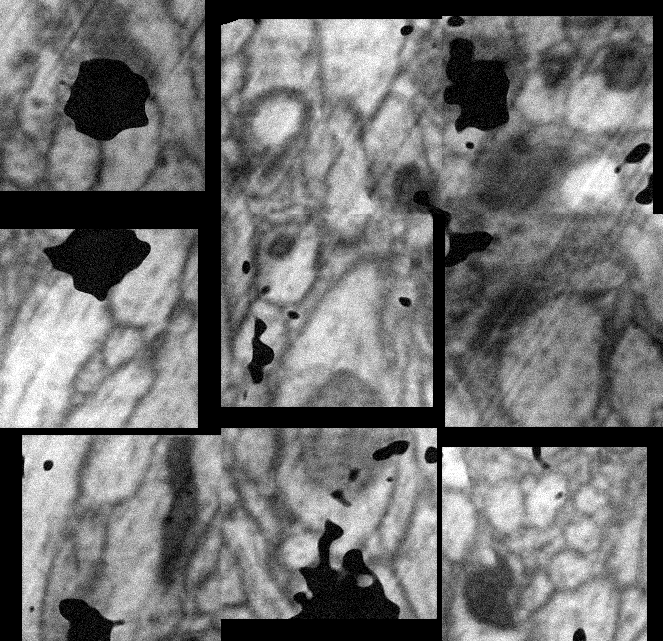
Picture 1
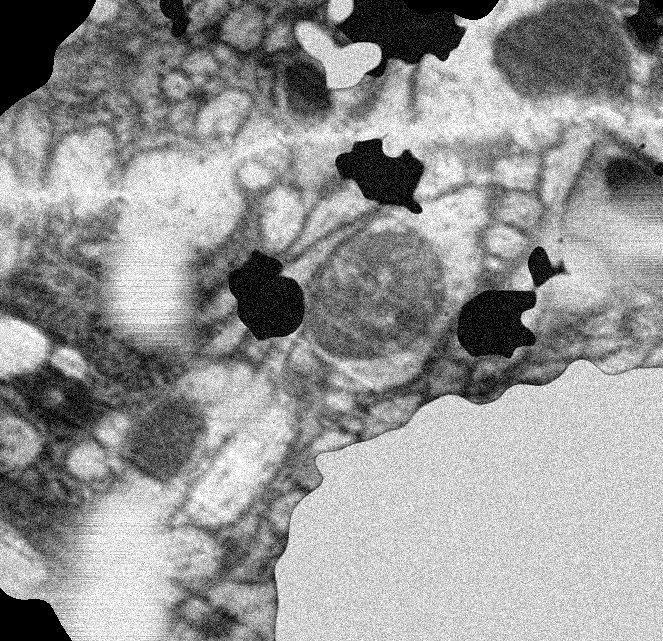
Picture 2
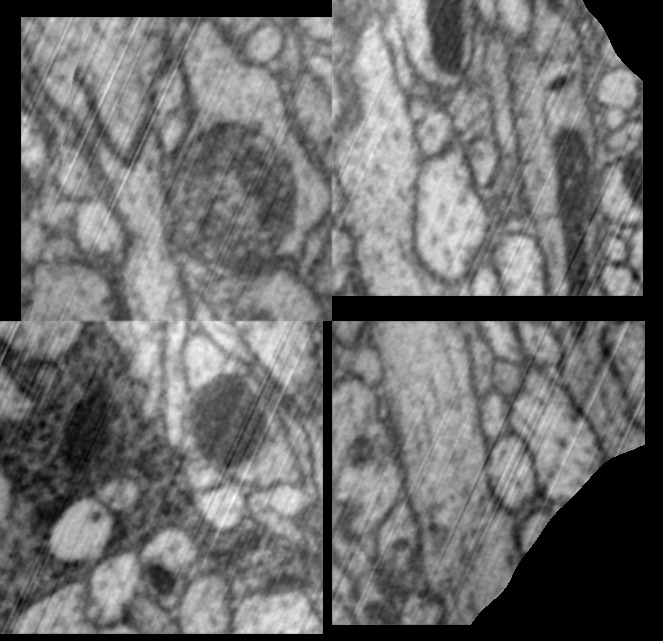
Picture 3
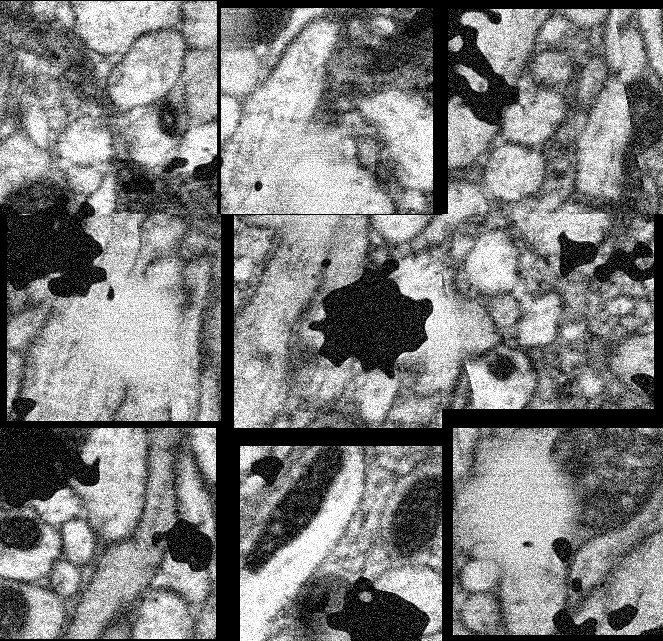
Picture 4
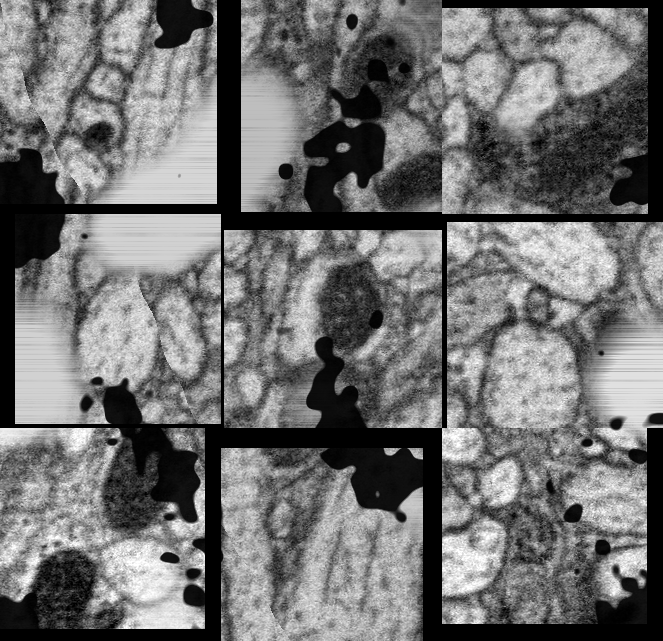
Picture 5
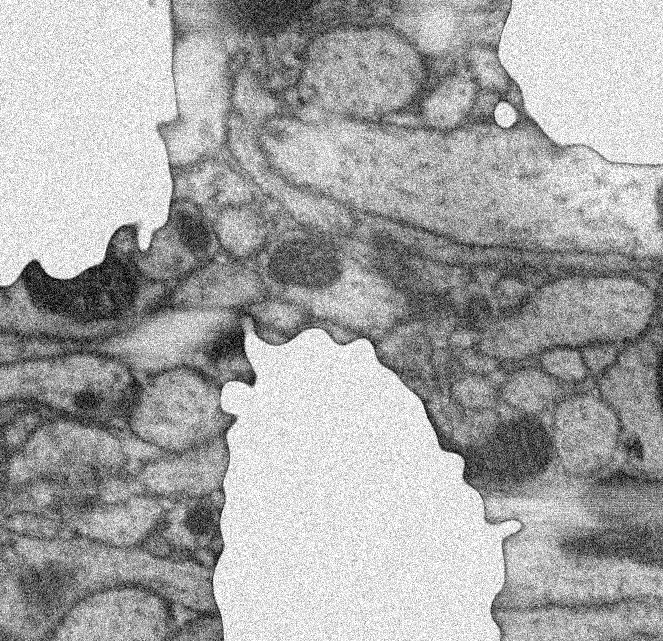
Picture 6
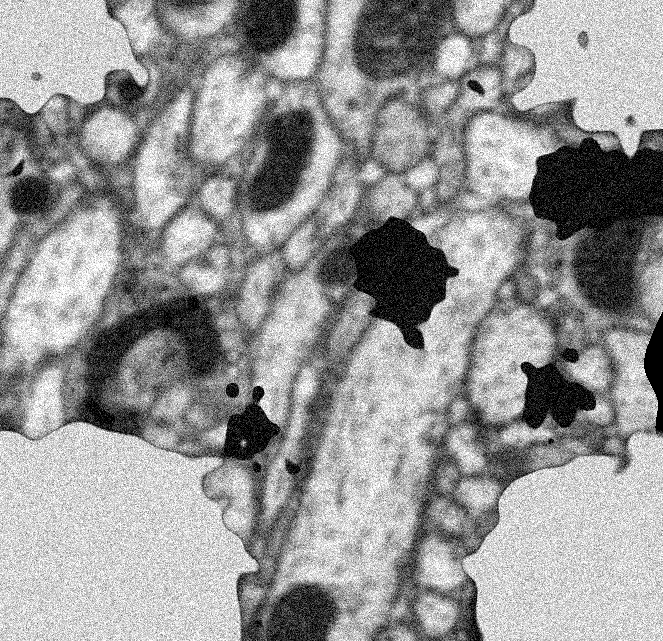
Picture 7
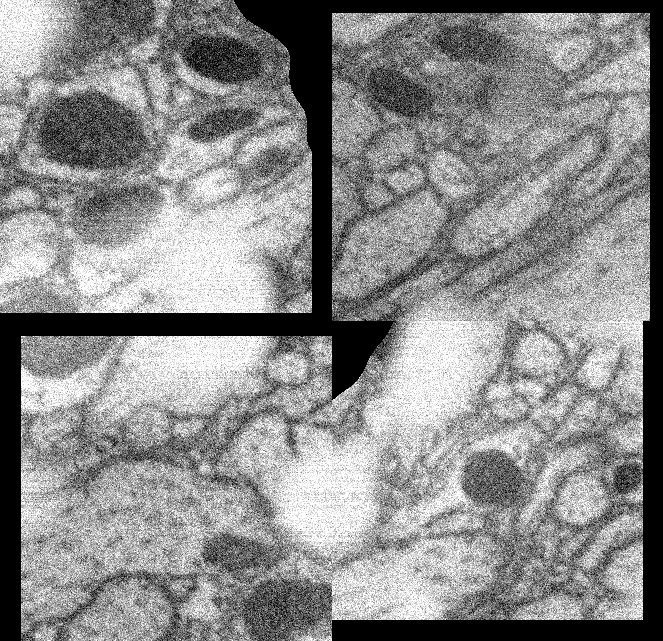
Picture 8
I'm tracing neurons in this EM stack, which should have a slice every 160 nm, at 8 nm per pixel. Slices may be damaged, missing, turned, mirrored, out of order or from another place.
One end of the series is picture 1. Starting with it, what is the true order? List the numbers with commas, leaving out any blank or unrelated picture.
1, 2, 3, 4, 5, 6, 7, 8

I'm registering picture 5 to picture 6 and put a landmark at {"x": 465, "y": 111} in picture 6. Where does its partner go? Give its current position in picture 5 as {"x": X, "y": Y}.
{"x": 448, "y": 470}

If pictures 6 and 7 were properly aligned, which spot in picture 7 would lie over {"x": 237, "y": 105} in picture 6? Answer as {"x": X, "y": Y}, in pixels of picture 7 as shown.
{"x": 523, "y": 221}

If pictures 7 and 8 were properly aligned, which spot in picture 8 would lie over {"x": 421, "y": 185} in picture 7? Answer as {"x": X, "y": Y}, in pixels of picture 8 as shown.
{"x": 191, "y": 438}

